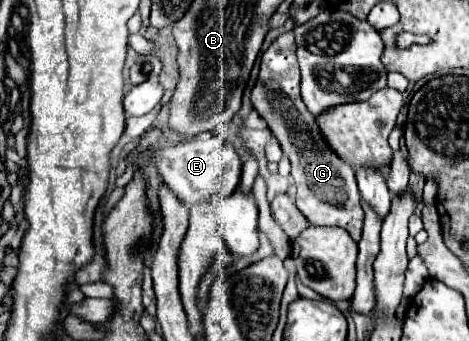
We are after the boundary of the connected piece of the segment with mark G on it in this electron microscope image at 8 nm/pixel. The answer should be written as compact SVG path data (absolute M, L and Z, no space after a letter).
M293 32L281 34L261 56L261 70L257 84L251 92L253 108L267 122L269 130L279 140L283 154L291 160L291 176L297 186L297 208L311 226L341 226L355 242L361 240L363 208L355 182L355 172L347 162L341 162L333 150L321 142L317 126L313 126L313 114L299 94L299 64L295 54Z

